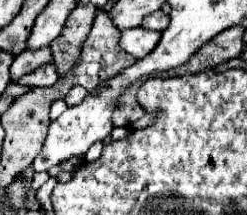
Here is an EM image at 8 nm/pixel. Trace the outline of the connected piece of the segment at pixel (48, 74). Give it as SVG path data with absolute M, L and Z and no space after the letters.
M54 63L42 65L34 73L20 77L20 85L26 85L26 87L52 87L56 81L58 81L58 73Z

